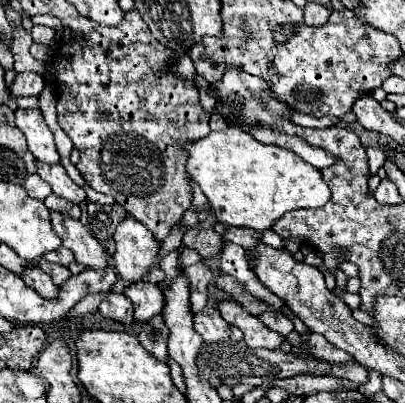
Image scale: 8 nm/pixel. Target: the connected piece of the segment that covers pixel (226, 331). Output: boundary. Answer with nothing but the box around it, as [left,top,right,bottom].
[194,304,230,342]

